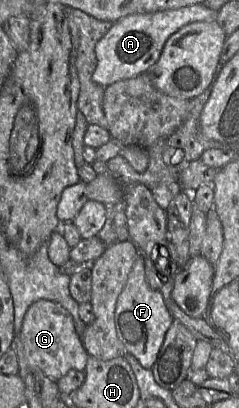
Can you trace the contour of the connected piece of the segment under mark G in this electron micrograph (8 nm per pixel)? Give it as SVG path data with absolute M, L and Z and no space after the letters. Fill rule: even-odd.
M44 299L33 303L25 314L19 335L31 372L39 370L56 382L70 370L85 370L89 355L76 332L71 314L59 304Z

